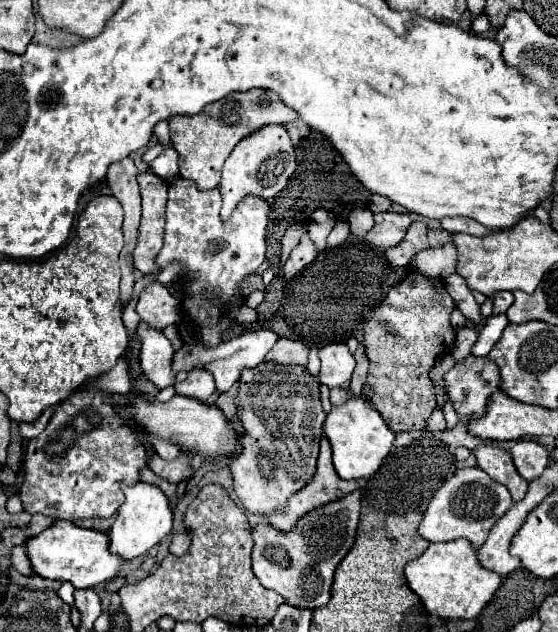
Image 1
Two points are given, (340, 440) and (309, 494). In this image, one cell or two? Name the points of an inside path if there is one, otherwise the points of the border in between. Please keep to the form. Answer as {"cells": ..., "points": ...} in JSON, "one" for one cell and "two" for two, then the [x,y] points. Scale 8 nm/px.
{"cells":"two","points":[[324,433],[329,439],[332,448],[332,463],[339,478],[348,481],[368,479]]}

